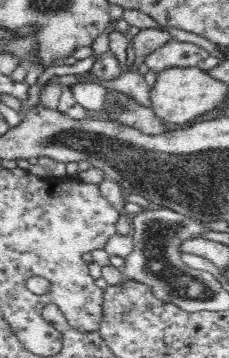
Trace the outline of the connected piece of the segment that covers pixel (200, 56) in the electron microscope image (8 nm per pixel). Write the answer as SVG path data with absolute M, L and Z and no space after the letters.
M169 41L169 44L142 57L145 66L156 76L173 68L200 67L210 54L207 50L189 42Z

